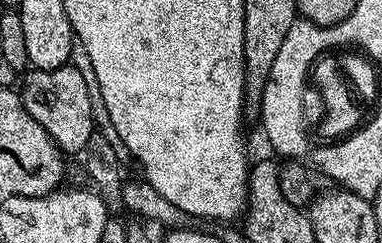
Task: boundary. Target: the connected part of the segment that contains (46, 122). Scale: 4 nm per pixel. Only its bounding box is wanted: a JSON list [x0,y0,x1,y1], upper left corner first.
[22,64,94,154]

